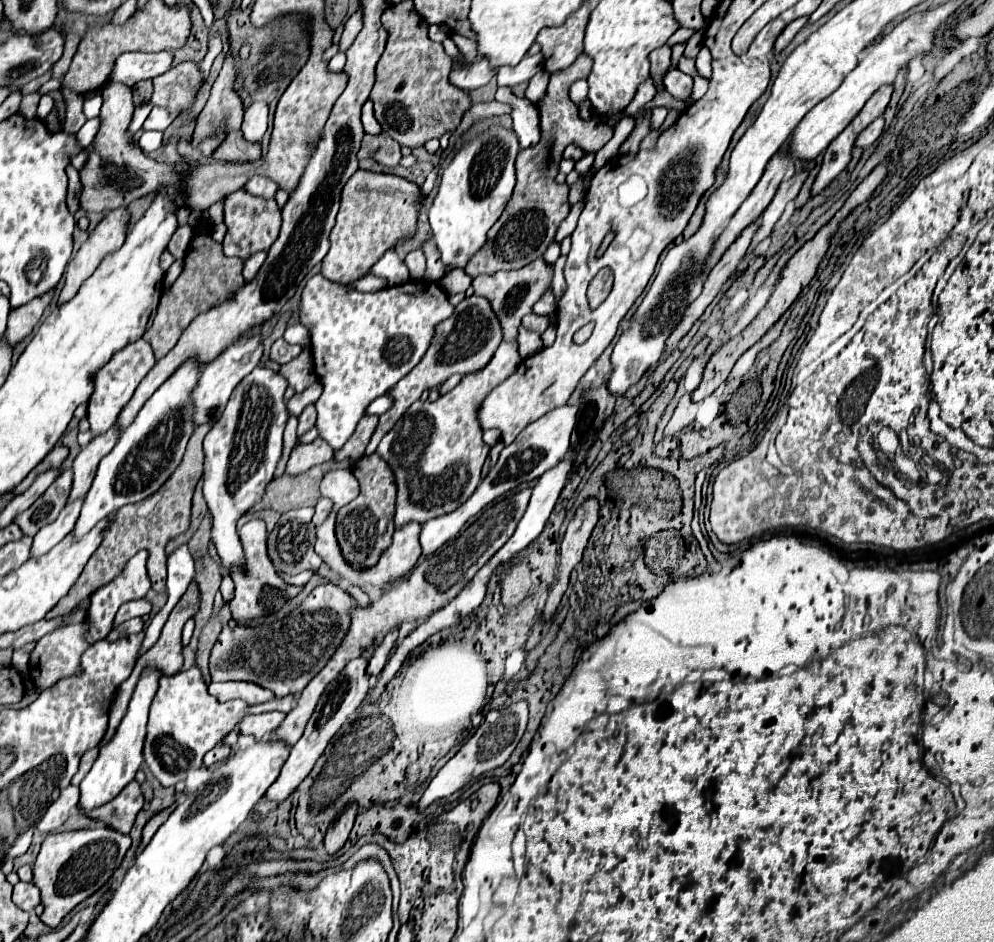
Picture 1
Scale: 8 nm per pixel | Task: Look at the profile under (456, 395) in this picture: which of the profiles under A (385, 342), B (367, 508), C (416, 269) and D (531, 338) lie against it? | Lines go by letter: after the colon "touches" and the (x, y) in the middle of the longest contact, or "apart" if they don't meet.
A: apart
B: touches (395, 483)
C: apart
D: touches (517, 349)

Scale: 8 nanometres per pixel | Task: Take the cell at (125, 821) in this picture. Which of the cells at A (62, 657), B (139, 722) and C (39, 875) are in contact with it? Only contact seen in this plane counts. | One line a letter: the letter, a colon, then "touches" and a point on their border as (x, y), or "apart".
A: apart
B: touches (109, 800)
C: touches (116, 830)

